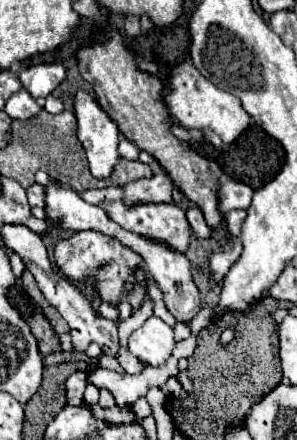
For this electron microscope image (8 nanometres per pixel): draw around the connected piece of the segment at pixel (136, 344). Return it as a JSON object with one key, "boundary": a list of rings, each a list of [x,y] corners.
{"boundary":[[[150,316],[130,334],[130,352],[148,366],[164,366],[174,348],[174,330],[156,316]]]}

